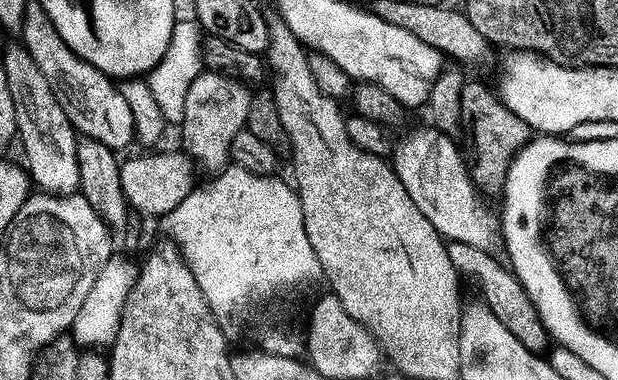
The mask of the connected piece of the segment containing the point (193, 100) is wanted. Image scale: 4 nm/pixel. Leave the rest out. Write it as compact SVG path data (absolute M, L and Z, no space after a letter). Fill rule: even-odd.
M210 71L199 73L189 87L181 122L182 148L200 170L208 169L208 174L214 175L227 168L233 137L245 128L249 119L249 103L253 93L246 88L250 89L237 76Z

